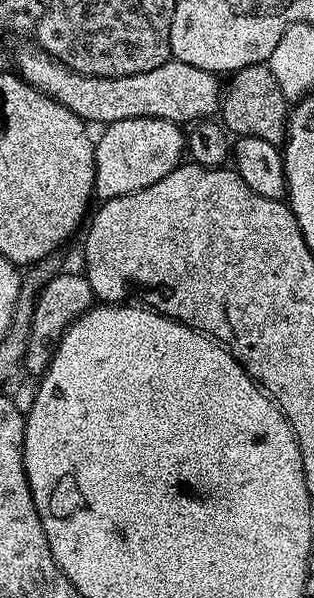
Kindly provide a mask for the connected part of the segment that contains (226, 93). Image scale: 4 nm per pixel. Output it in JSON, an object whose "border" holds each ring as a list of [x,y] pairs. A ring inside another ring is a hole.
{"border":[[[262,63],[246,66],[227,77],[222,88],[218,116],[233,137],[262,138],[266,142],[280,146],[288,136],[289,111],[290,102],[282,94],[278,78],[274,78],[267,63]]]}

